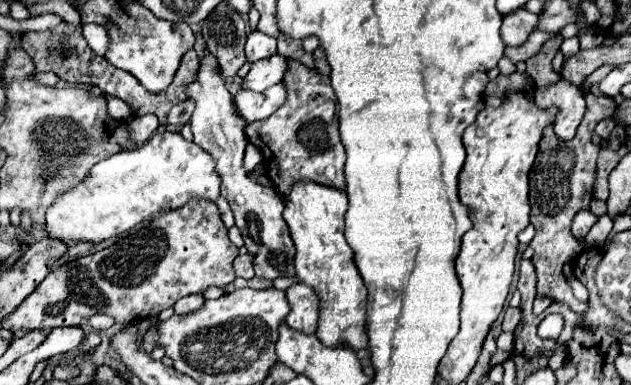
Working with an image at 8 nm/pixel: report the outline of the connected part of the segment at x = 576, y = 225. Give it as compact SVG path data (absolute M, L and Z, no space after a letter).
M581 209L581 211L577 211L577 217L573 219L573 227L571 227L573 235L575 235L575 237L583 237L583 235L587 235L587 231L593 227L595 221L597 221L597 217L595 217L589 209Z

